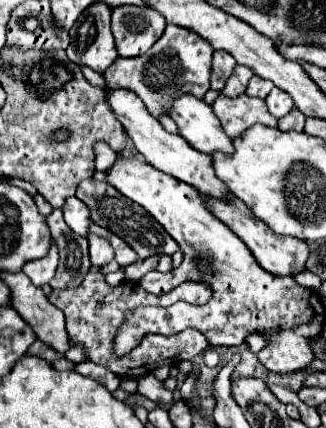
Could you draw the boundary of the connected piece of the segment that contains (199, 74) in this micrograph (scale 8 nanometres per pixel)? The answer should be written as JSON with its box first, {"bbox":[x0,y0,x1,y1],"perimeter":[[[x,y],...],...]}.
{"bbox":[104,24,212,116],"perimeter":[[[168,24],[162,38],[142,56],[136,56],[132,60],[126,60],[118,56],[110,70],[104,72],[106,84],[114,88],[128,88],[136,92],[142,102],[146,104],[148,112],[158,116],[160,112],[170,110],[170,102],[178,98],[178,94],[190,92],[196,98],[202,98],[204,92],[210,88],[210,62],[212,62],[210,42],[206,42],[202,36],[198,36],[192,30],[186,30],[176,24]]]}

